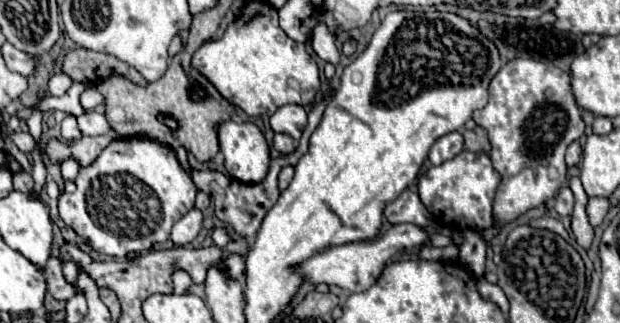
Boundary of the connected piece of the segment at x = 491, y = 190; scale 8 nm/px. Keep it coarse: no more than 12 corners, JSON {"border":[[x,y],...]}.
{"border":[[463,150],[417,186],[439,226],[495,226],[501,176]]}

